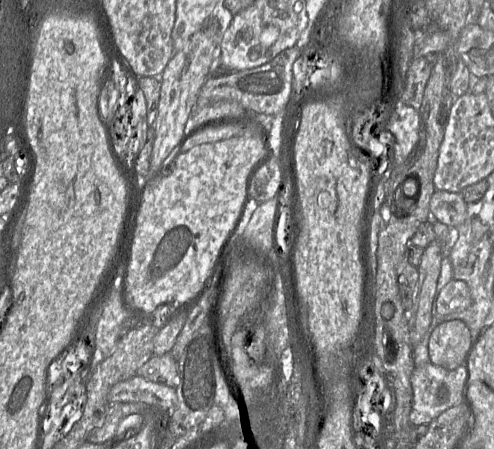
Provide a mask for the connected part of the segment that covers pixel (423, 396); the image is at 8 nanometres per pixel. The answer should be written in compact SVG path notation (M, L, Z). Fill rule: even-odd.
M465 362L457 368L448 370L432 363L417 365L411 375L411 386L413 392L410 422L413 426L426 424L437 418L442 412L464 402L466 396L466 385L468 381L468 369Z

